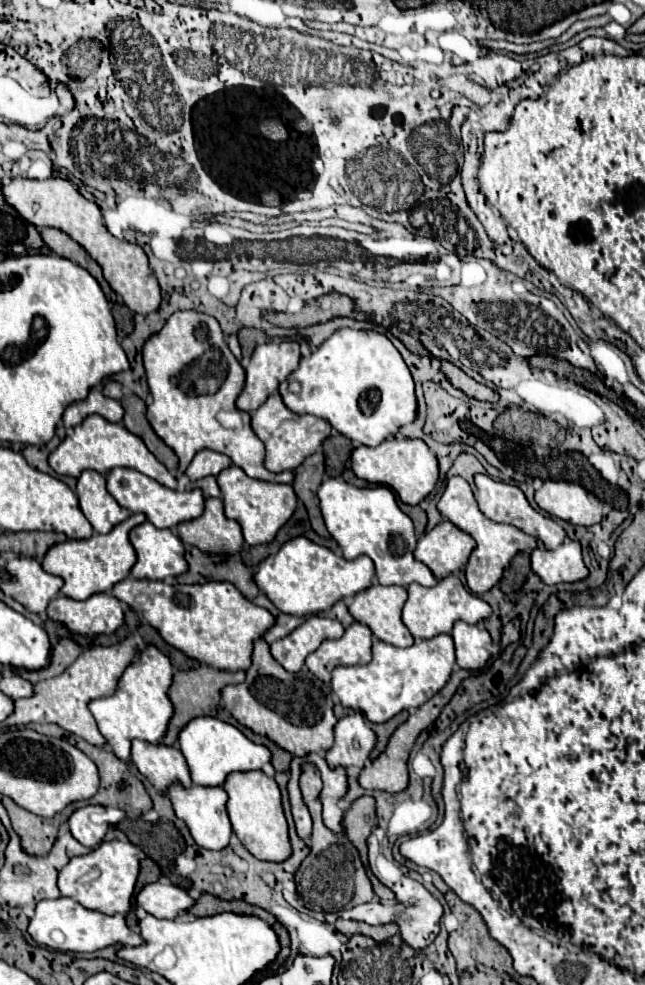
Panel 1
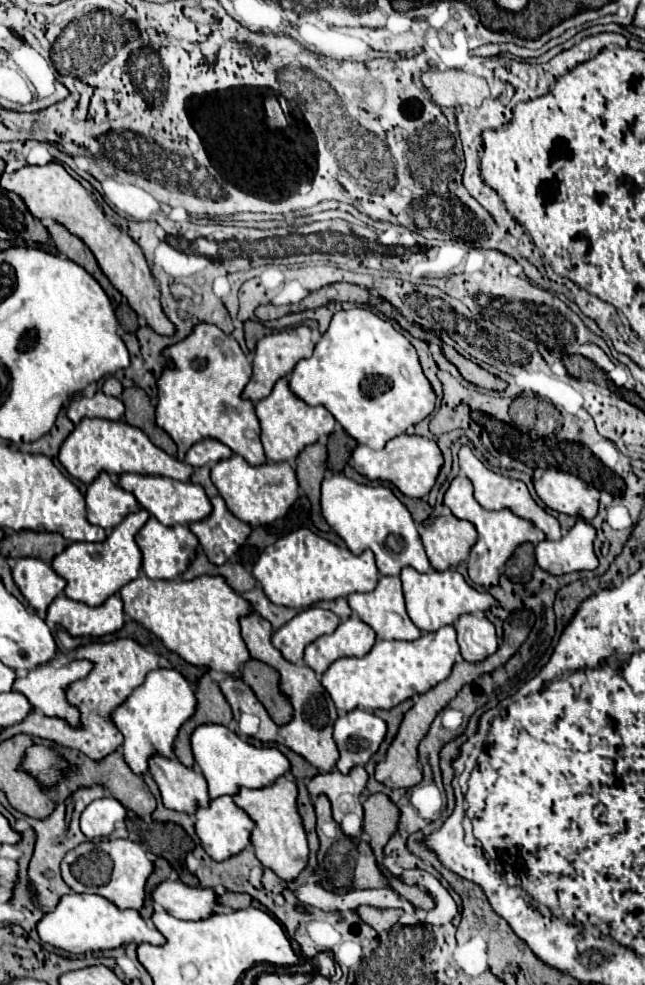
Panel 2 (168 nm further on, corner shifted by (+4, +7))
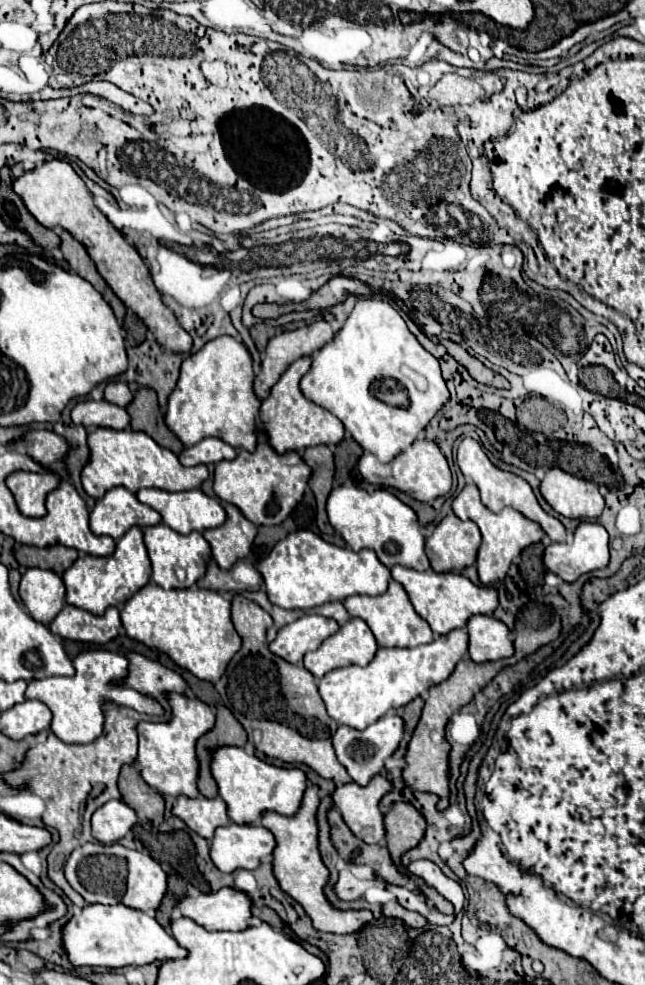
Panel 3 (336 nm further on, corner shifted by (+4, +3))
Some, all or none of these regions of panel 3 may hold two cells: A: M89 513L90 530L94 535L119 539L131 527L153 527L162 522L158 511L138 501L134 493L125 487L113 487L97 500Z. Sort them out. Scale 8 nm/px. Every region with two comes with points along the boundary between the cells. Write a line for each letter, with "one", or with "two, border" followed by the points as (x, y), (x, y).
A: one

